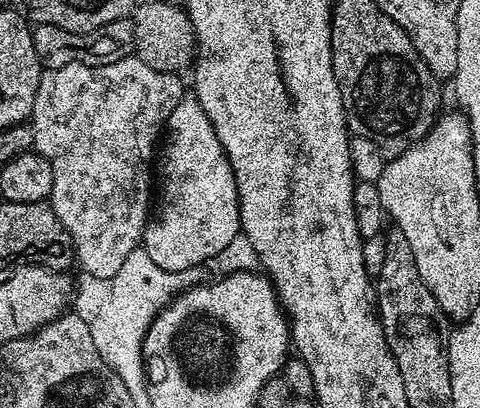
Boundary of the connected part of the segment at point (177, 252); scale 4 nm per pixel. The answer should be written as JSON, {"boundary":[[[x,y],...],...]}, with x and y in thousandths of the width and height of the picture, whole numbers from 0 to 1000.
{"boundary":[[[406,235],[377,240],[371,255],[363,255],[363,275],[354,275],[346,326],[338,338],[338,365],[329,377],[329,456],[331,446],[333,488],[327,495],[323,488],[296,593],[296,610],[313,627],[313,637],[321,637],[329,657],[371,672],[379,662],[423,654],[423,642],[440,632],[442,640],[456,635],[463,608],[475,605],[479,588],[502,571],[500,493],[483,404],[463,363],[463,343],[454,343],[446,304],[438,304],[438,284],[429,284],[429,265],[421,265]]]}

